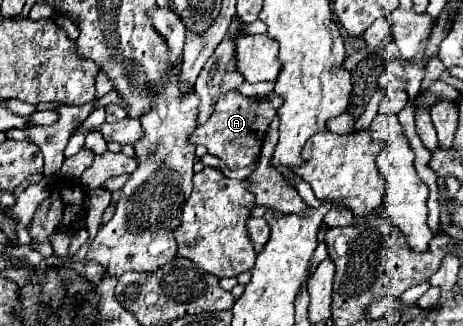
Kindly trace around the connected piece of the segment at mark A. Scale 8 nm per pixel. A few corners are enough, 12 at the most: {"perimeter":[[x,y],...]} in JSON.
{"perimeter":[[231,90],[197,128],[231,170],[259,158],[275,110]]}

